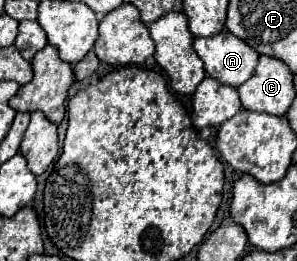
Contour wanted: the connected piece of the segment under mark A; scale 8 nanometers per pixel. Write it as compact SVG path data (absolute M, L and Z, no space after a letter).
M220 31L214 37L196 37L194 51L204 61L204 69L210 77L232 87L240 87L250 79L258 63L256 51L230 31Z

